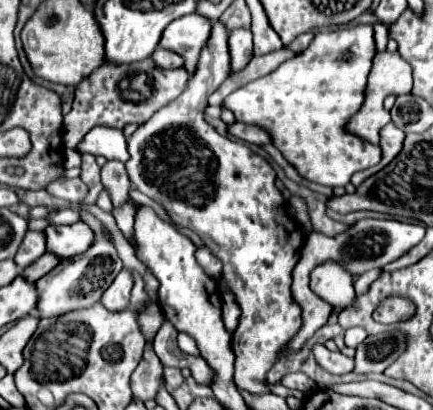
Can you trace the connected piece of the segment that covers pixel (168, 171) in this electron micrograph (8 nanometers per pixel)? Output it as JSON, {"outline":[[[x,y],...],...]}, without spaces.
{"outline":[[[221,20],[213,22],[213,30],[211,30],[211,36],[209,36],[209,42],[207,42],[207,44],[203,46],[203,50],[201,50],[201,58],[199,58],[197,72],[191,76],[191,80],[189,80],[185,92],[183,92],[181,96],[177,96],[173,102],[169,102],[169,106],[165,106],[165,108],[161,108],[157,114],[153,114],[153,118],[151,118],[149,122],[141,124],[141,126],[137,128],[137,132],[127,140],[131,158],[129,158],[129,162],[125,164],[125,168],[127,168],[127,172],[129,172],[129,178],[131,178],[133,186],[135,186],[139,192],[143,192],[143,194],[147,194],[149,198],[153,198],[155,202],[159,202],[159,204],[165,208],[165,212],[171,216],[171,220],[173,220],[175,224],[193,230],[193,232],[205,242],[205,246],[211,250],[211,254],[221,260],[223,270],[221,270],[219,280],[223,280],[223,282],[221,282],[221,284],[225,286],[223,290],[225,290],[225,292],[231,292],[231,294],[235,296],[235,302],[237,302],[239,308],[241,308],[239,324],[237,324],[237,328],[235,328],[235,332],[233,332],[233,342],[231,342],[233,352],[235,352],[235,384],[241,386],[243,390],[249,390],[249,392],[259,394],[259,392],[267,392],[267,388],[265,388],[265,384],[263,384],[263,382],[265,382],[265,374],[267,374],[267,370],[275,364],[275,360],[279,358],[281,350],[289,344],[289,338],[293,338],[293,334],[297,334],[297,328],[299,328],[299,306],[293,302],[293,294],[291,294],[291,270],[293,270],[295,262],[299,260],[299,252],[301,252],[301,244],[305,242],[305,240],[303,240],[305,234],[301,234],[301,224],[295,222],[295,220],[291,220],[291,218],[287,218],[287,216],[283,214],[283,210],[281,210],[283,196],[281,196],[281,192],[279,192],[279,190],[275,188],[275,184],[273,184],[273,182],[275,182],[275,172],[273,172],[273,168],[271,168],[261,156],[257,156],[255,152],[251,152],[247,146],[243,146],[243,144],[239,144],[239,142],[233,142],[233,140],[223,138],[221,134],[217,134],[215,128],[209,126],[209,124],[205,122],[205,118],[203,118],[203,108],[207,108],[207,98],[209,98],[209,96],[225,82],[225,78],[231,74],[231,58],[229,58],[227,36],[229,36],[229,32],[227,32],[225,24],[223,24]]]}

